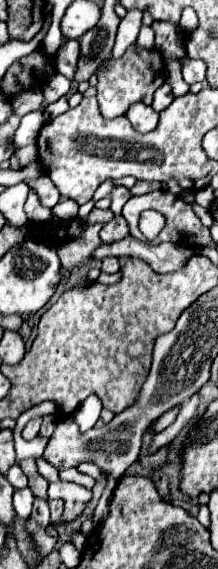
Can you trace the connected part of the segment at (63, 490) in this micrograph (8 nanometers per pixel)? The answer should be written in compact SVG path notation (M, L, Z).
M66 481L50 483L48 495L50 495L50 499L64 499L64 503L66 503L64 515L60 517L60 521L76 519L82 513L86 501L90 501L90 497L92 497L90 489L76 485L76 483L66 483Z

